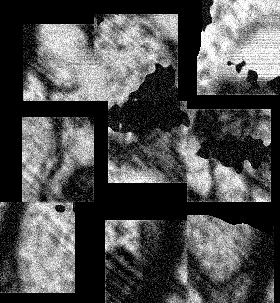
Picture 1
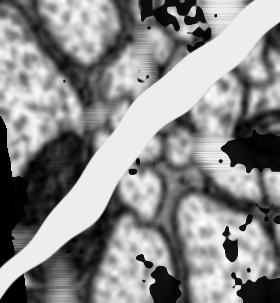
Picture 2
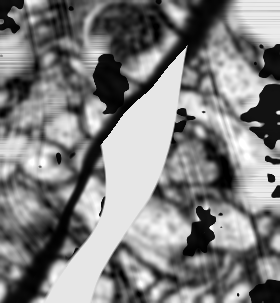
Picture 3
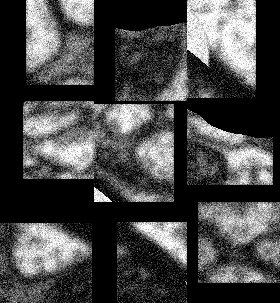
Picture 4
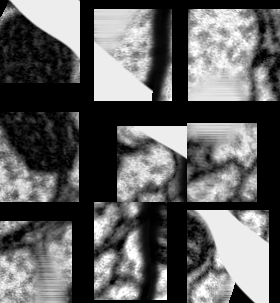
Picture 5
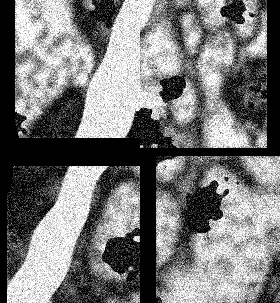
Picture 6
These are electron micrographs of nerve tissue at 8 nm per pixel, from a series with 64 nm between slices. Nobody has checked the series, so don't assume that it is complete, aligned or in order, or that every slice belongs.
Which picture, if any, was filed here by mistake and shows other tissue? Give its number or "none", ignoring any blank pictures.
3

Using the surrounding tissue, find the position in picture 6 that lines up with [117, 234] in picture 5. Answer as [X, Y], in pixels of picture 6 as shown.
[187, 64]

